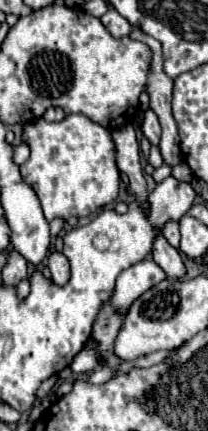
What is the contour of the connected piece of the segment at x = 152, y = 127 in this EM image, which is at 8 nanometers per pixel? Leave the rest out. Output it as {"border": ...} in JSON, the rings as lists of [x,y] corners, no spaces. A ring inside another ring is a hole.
{"border":[[[147,109],[145,111],[145,121],[143,121],[143,135],[149,139],[149,143],[153,143],[153,145],[157,145],[159,143],[159,137],[161,137],[161,125],[159,125],[159,119],[157,119],[157,115],[151,111],[151,109]]]}

